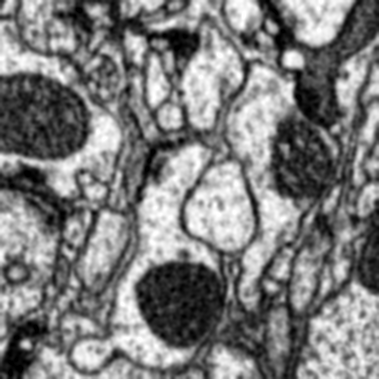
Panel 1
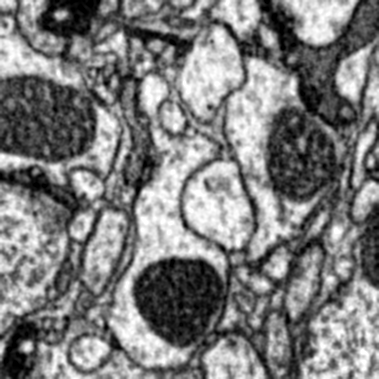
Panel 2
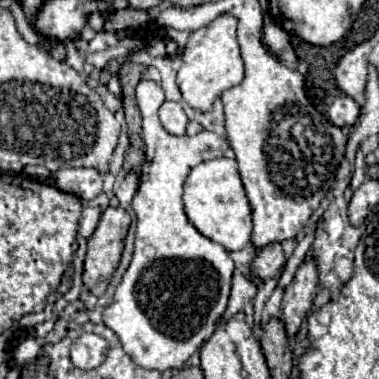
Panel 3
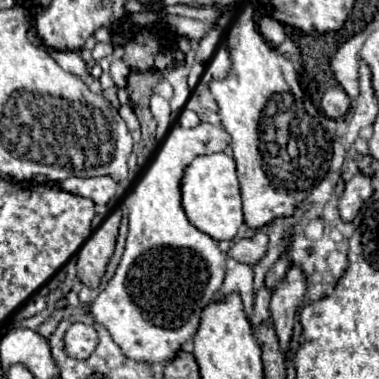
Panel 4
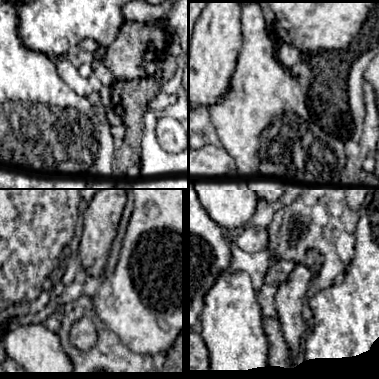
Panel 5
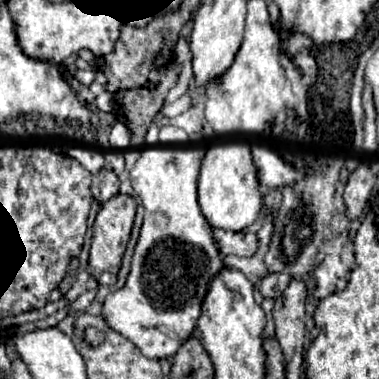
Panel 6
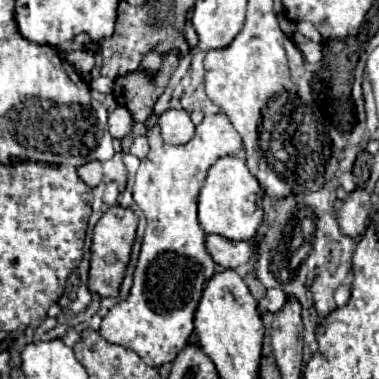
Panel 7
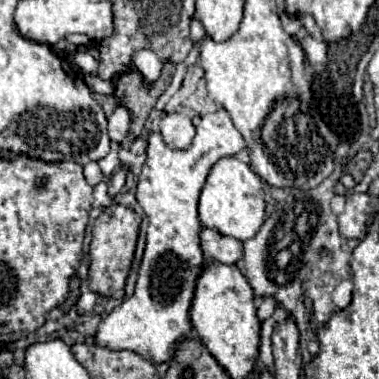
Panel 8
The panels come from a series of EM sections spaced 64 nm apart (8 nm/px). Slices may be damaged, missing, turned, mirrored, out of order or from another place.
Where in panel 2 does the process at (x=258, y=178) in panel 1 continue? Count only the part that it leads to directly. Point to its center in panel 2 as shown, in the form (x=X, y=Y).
(x=287, y=154)

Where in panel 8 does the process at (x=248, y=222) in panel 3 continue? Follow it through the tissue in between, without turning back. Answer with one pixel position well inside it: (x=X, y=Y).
(x=232, y=201)

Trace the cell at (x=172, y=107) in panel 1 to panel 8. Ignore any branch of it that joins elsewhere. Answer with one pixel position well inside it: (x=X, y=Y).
(x=178, y=133)

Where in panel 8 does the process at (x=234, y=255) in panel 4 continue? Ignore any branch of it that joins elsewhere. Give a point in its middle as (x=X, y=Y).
(x=213, y=244)

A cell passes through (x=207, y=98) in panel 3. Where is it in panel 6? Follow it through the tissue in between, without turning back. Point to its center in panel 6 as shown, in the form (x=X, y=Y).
(x=218, y=29)

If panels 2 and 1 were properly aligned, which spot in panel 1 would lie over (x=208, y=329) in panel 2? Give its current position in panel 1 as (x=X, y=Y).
(x=208, y=329)

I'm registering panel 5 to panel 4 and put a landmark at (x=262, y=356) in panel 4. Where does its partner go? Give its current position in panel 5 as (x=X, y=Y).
(x=269, y=340)

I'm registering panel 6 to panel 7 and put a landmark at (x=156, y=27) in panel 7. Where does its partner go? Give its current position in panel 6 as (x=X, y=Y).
(x=155, y=45)

